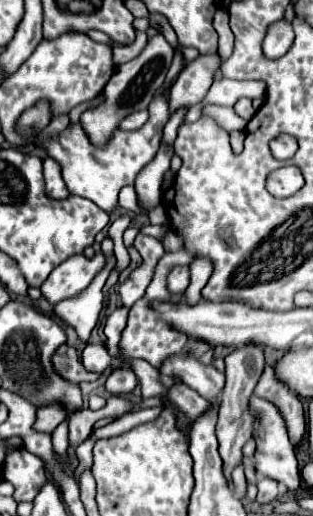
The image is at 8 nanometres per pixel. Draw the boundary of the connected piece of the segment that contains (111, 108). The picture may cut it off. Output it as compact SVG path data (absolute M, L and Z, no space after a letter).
M156 34L146 42L144 50L136 58L132 58L130 62L120 64L116 68L110 82L104 86L104 92L102 92L104 94L104 104L100 104L98 108L86 110L80 118L86 134L90 136L90 140L96 146L102 146L110 138L110 134L118 128L122 118L126 118L128 114L132 114L136 110L148 108L154 92L162 86L162 82L166 78L166 72L172 64L172 58L174 58L174 48L166 42L166 38L162 34Z

